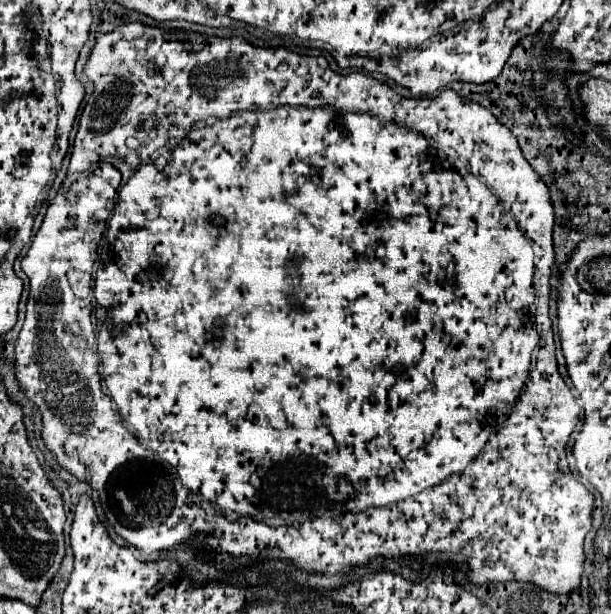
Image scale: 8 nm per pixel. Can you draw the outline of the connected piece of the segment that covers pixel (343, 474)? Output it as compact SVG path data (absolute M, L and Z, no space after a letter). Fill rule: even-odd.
M130 21L130 23L124 23L124 25L120 25L120 27L116 27L116 29L114 29L114 31L112 31L112 33L104 33L104 35L100 35L100 39L98 39L98 41L96 41L96 45L94 45L94 49L92 49L92 53L90 53L90 57L88 57L88 61L86 61L86 63L84 63L84 75L86 75L86 77L88 77L88 79L90 79L90 81L92 81L92 83L94 83L94 93L92 93L92 97L90 97L90 99L88 99L88 103L86 103L86 107L84 107L84 111L82 111L82 119L80 119L80 129L78 129L78 135L76 135L76 139L74 139L74 151L72 151L72 157L70 157L70 165L68 165L68 175L66 175L66 179L64 179L64 181L62 181L62 187L60 187L60 189L58 189L58 195L56 195L56 197L54 197L54 199L52 199L52 201L50 201L50 207L48 207L48 209L50 209L50 213L52 213L52 215L50 215L50 219L44 219L44 223L42 223L42 227L40 227L40 231L38 231L38 233L36 233L36 237L34 237L34 241L32 241L32 247L30 247L30 249L28 249L28 253L26 253L26 257L24 257L24 259L22 259L22 271L24 271L24 273L26 273L26 275L28 275L28 279L30 279L30 297L28 297L28 307L26 307L26 321L24 321L24 327L22 327L22 331L20 331L20 335L18 335L18 341L16 341L16 379L18 379L18 383L20 383L20 389L22 389L22 391L24 391L24 393L26 393L26 397L28 397L28 399L30 399L30 401L34 401L34 407L36 407L36 409L38 409L38 411L40 411L40 415L42 415L42 441L44 441L44 445L46 445L46 447L48 447L48 451L50 451L50 453L52 453L52 457L54 457L54 461L56 461L56 463L58 463L58 465L60 465L60 467L62 467L62 469L64 469L64 471L68 471L68 473L72 473L72 475L74 475L74 477L76 477L76 479L80 479L80 481L88 481L88 483L90 483L90 487L92 487L92 489L96 489L96 491L98 491L98 495L100 495L100 503L102 503L102 509L104 509L104 513L106 513L106 519L108 519L108 523L110 523L110 525L112 525L112 527L114 527L114 531L116 531L116 533L118 533L118 535L120 535L120 537L122 537L122 539L126 539L126 543L130 543L130 545L134 545L134 547L136 547L136 549L138 549L138 551L140 551L140 553L142 553L142 555L154 555L154 553L162 553L162 551L168 551L168 549L174 549L174 547L176 547L176 545L180 545L180 543L182 543L182 541L184 541L184 539L186 539L186 537L188 537L188 535L194 535L194 533L208 533L208 531L210 531L210 529L212 529L212 531L214 531L214 537L216 537L216 539L218 539L218 549L219 549L219 552L226 552L226 553L248 553L248 555L250 555L250 557L260 557L260 555L262 555L262 553L264 553L264 551L266 551L266 549L276 549L276 559L280 559L280 551L282 551L282 561L286 561L286 563L290 563L290 565L294 565L294 567L298 567L298 569L302 569L302 571L306 571L306 573L322 573L322 575L344 575L344 577L350 577L350 573L352 573L352 571L356 571L356 569L360 569L360 567L362 567L362 569L368 569L368 567L370 567L370 561L372 561L372 559L376 559L376 557L386 557L386 559L390 559L390 561L400 561L400 563L404 563L404 565L408 565L408 567L410 567L410 569L412 569L412 571L416 571L416 573L420 573L420 571L422 571L422 565L424 565L424 557L422 557L422 555L424 555L424 553L426 553L426 551L442 551L442 553L462 553L462 555L464 555L464 557L466 557L466 563L468 563L468 581L470 581L470 583L476 583L476 585L484 585L484 583L508 583L508 581L518 581L518 583L530 583L530 585L536 585L536 587L540 587L540 589L544 589L544 591L548 591L548 593L552 593L552 595L568 595L568 593L570 593L570 591L574 591L574 589L576 589L576 587L578 587L578 585L580 585L580 579L582 579L582 573L584 573L584 563L586 563L586 553L584 553L584 537L586 537L586 533L588 533L588 531L590 531L590 527L592 527L592 509L594 509L594 495L592 495L592 493L590 493L590 491L588 491L588 489L586 489L586 487L584 487L584 485L582 485L582 483L578 483L578 481L576 481L576 479L574 479L574 477L572 477L572 471L570 471L570 469L568 469L568 461L566 461L566 443L568 443L568 437L570 437L570 433L572 433L572 431L574 431L574 427L576 427L576 423L578 423L578 419L580 419L580 407L578 407L578 405L576 405L576 399L574 399L574 397L572 397L572 393L570 393L570 389L568 389L568 387L566 387L566 383L564 383L564 379L562 379L562 377L560 377L560 373L558 373L558 361L556 361L556 353L554 353L554 339L552 339L552 319L550 319L550 307L548 307L548 303L550 303L550 275L552 275L552 265L554 265L554 247L553 247L553 240L552 240L552 235L553 235L553 226L554 226L554 207L553 207L553 205L552 205L552 201L550 201L550 193L548 193L548 187L546 187L546 183L544 183L544 179L542 179L542 177L540 177L540 175L536 175L536 171L534 171L534 169L532 169L532 167L530 167L530 163L528 163L528 161L526 161L526 159L524 159L524 155L522 155L522 151L520 151L520 147L518 147L518 141L516 141L516 137L514 137L514 135L512 135L512 133L510 133L510 131L508 131L508 129L506 129L506 127L504 127L504 125L502 125L502 123L498 123L498 121L496 121L496 119L494 119L494 115L492 115L492 113L490 113L490 111L488 111L488 109L486 109L486 107L482 107L482 105L478 105L478 103L468 103L468 101L464 101L464 99L462 99L462 97L460 97L460 95L456 95L456 91L452 91L452 89L444 89L444 91L442 91L442 93L440 93L440 95L438 95L438 97L434 97L434 99L406 99L406 97L402 97L402 95L398 95L398 93L396 93L396 91L394 91L394 89L392 89L392 87L390 87L390 85L388 85L388 83L382 83L382 81L378 81L378 79L374 79L374 77L370 77L370 75L362 75L362 73L348 73L348 75L340 75L340 73L336 73L336 71L332 71L332 69L330 69L330 67L328 67L328 61L326 61L326 59L324 59L324 57L312 57L312 55L300 55L300 53L294 53L294 51L290 51L290 49L286 49L286 47L256 47L256 45L252 45L252 43L248 43L248 41L246 41L246 39L242 39L242 37L240 37L240 39L238 39L238 37L226 37L226 39L220 39L220 41L218 41L218 43L214 43L214 45L204 45L204 49L194 49L194 45L192 45L192 41L172 41L172 39L170 39L170 41L168 41L168 39L166 39L166 37L164 37L164 31L162 31L162 29L160 29L160 27L154 27L154 25L144 25L144 23L140 23L140 21ZM222 73L238 73L238 79L222 79ZM162 119L164 119L164 121L166 121L166 123L164 123L164 125L162 125L162 129L158 129L158 131L150 131L150 137L168 137L168 139L164 139L164 143L162 143L162 145L160 145L160 147L158 147L158 149L154 149L154 153L152 153L152 155L156 155L156 157L158 157L158 155L160 155L160 153L164 153L164 151L168 151L168 149L170 149L170 151L168 151L168 157L166 157L166 159L160 159L160 157L158 157L158 159L156 159L156 161L152 161L152 163L144 163L144 165L142 165L142 167L138 167L138 165L140 165L140 163L142 163L142 157L140 157L140 155L144 155L144 151L142 151L142 147L140 147L140 149L136 149L136 151L132 151L132 149L130 149L130 147L128 147L128 143L126 143L126 139L128 139L128 137L134 137L134 139L138 139L138 141L140 141L140 145L142 145L142 143L144 143L144 145L146 145L146 135L144 135L144 141L142 141L142 135L138 135L138 131L142 131L142 129L138 129L138 123L150 123L150 127L152 127L152 125L154 125L154 123L162 123ZM120 163L126 163L126 165L128 165L128 169L136 169L136 167L138 167L138 171L134 171L134 175L132 175L132 177L130 177L130 179L128 179L128 183L126 183L126 185L124 185L124 187L122 187L122 189L120 189L120 185L122 185L122 171L120 171L120 169L118 169L118 167L120 167ZM104 231L106 231L106 245L110 245L110 251L112 251L112 253L110 253L110 255L108 255L108 261L106 261L106 259L104 259L104 261L100 261L100 269L98 269L98 279L96 279L96 293L94 293L94 295L96 295L96 303L98 303L98 313L96 313L96 319L98 319L98 323L96 323L96 335L94 335L94 319L92 319L92 299L76 299L76 295L74 295L74 293L72 293L72 289L70 289L70 285L68 285L68 279L66 279L66 271L68 271L68 269L80 269L80 271L88 271L88 273L92 273L92 265L94 265L94 261L96 261L96 259L98 259L98 243L100 243L100 239L102 239L102 235L104 235ZM532 301L534 301L534 305L536 305L536 315L538 315L538 323L540 323L540 335L538 335L538 331L536 331L536 327L534 327L534 321L532 321L532 315L530 315L530 305L532 305ZM538 339L540 339L540 351L538 351L538 357L536 357L536 365L534 365L534 369L532 369L532 373L530 373L530 353L532 353L532 349L534 349L534 347L536 347L536 345L538 345ZM98 357L100 357L100 363L102 363L102 375L104 375L104 381L106 381L106 387L108 387L108 391L110 391L110 395L112 395L112 399L110 399L110 395L106 395L106 393L104 393L104 387L102 387L102 375L100 375L100 367L98 367Z

